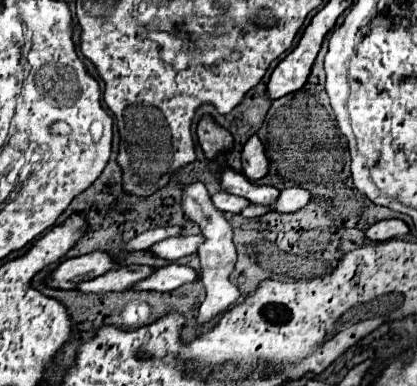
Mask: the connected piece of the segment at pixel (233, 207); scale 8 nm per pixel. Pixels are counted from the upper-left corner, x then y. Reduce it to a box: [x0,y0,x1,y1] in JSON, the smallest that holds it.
[210,191,250,213]

